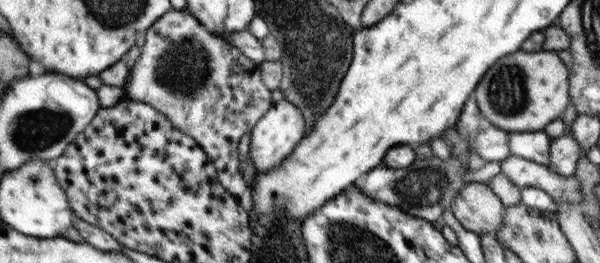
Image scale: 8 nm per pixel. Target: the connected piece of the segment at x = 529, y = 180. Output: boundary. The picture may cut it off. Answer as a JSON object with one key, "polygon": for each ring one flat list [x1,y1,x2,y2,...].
{"polygon":[[509,155,502,160,500,167,500,172,520,189,527,186,540,188,548,192,557,205,561,201,580,204,582,192,574,175,565,177,555,174,547,165,537,164,533,160,525,160,515,155]]}

